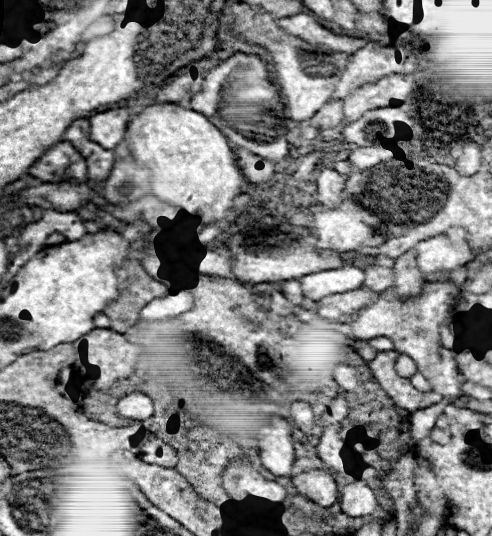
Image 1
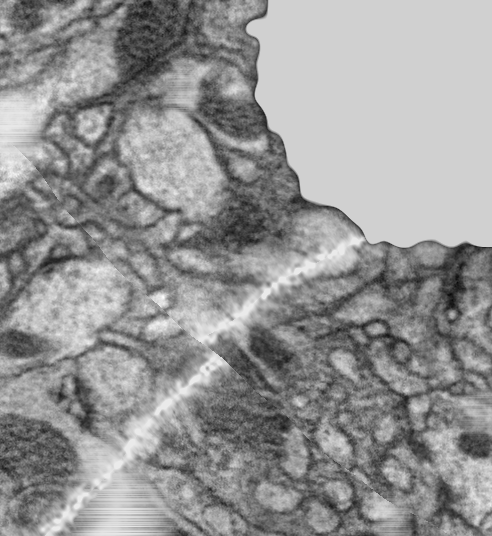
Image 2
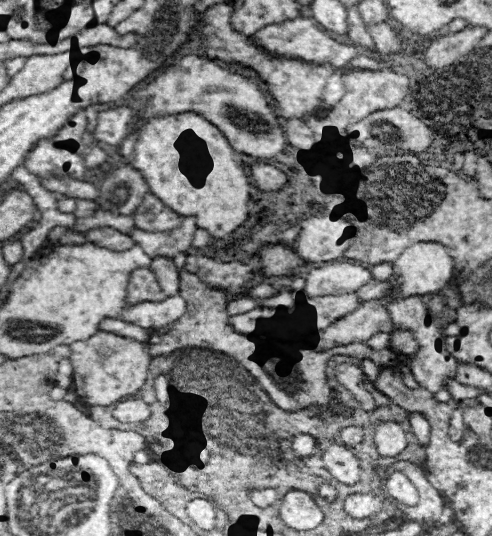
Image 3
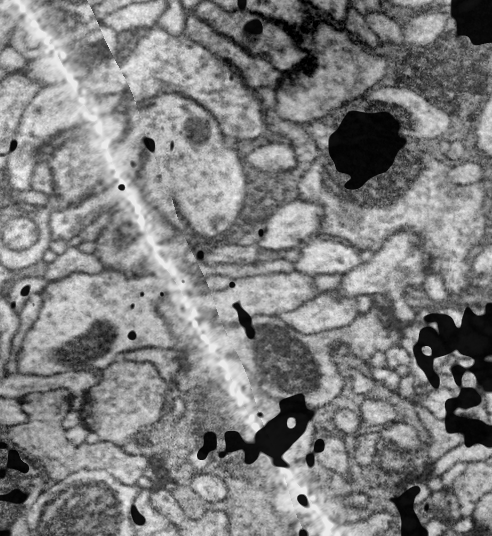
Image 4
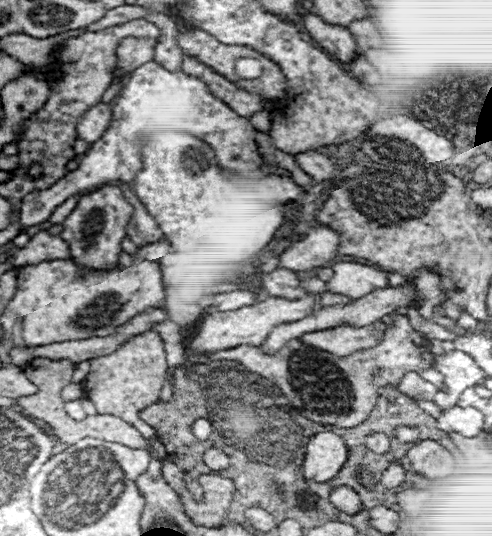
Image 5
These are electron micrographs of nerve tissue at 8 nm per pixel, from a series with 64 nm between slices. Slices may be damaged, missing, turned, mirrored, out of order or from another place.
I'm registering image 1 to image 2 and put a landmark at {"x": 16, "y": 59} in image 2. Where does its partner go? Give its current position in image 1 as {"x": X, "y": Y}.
{"x": 34, "y": 63}

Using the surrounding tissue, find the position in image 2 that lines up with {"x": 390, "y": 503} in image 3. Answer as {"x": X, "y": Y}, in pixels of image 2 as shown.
{"x": 386, "y": 489}

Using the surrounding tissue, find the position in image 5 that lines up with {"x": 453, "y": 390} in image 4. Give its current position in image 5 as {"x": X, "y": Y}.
{"x": 481, "y": 409}

